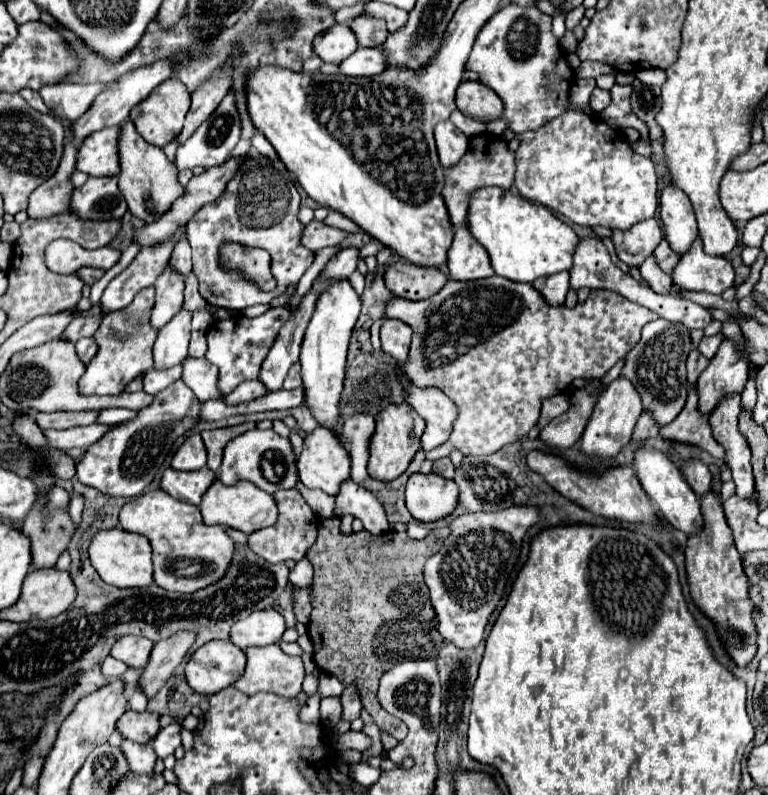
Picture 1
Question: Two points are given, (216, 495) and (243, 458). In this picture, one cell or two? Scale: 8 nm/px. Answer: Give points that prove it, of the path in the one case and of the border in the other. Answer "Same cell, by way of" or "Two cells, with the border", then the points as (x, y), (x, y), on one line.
Two cells, with the border (218, 479), (225, 486), (234, 486), (237, 482), (249, 481), (255, 484), (257, 488), (273, 495)

